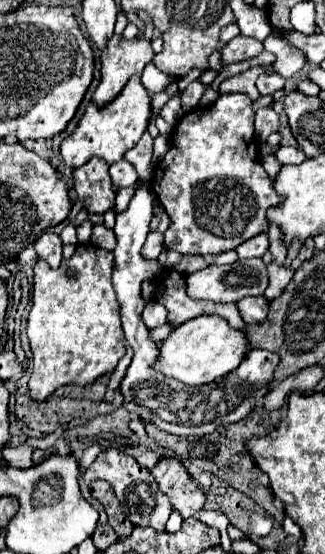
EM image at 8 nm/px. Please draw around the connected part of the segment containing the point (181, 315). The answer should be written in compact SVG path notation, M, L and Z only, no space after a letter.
M163 268L153 280L153 284L157 288L155 294L153 294L153 300L167 308L167 324L171 328L177 328L183 322L197 318L201 314L219 314L233 328L245 328L245 322L241 320L235 304L191 300L185 292L185 278L187 276L177 272L177 270Z

